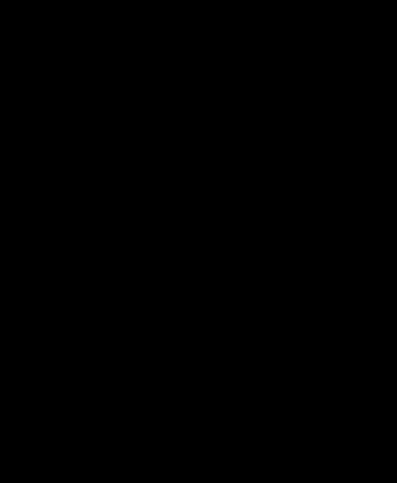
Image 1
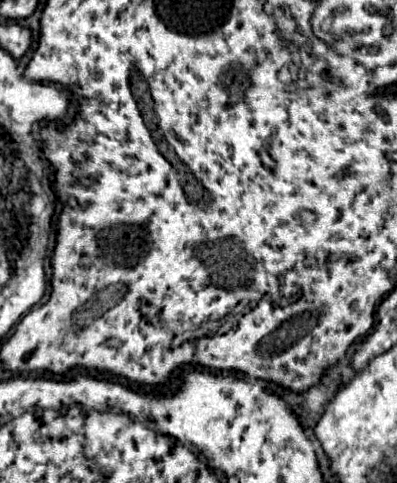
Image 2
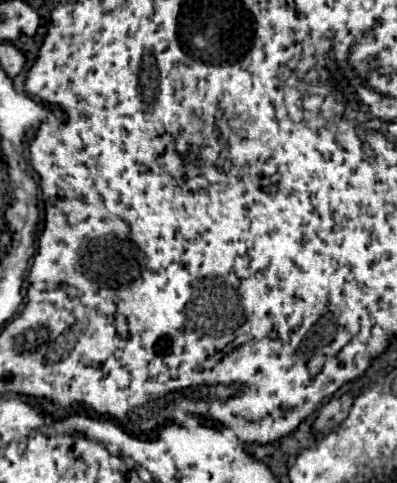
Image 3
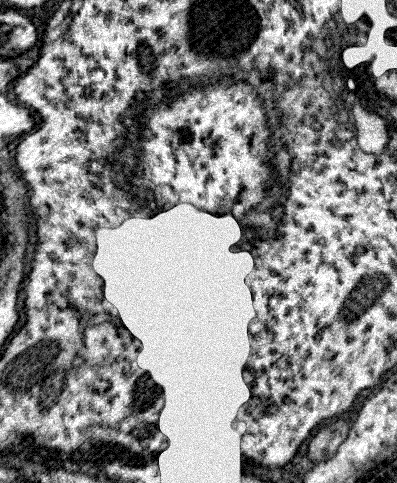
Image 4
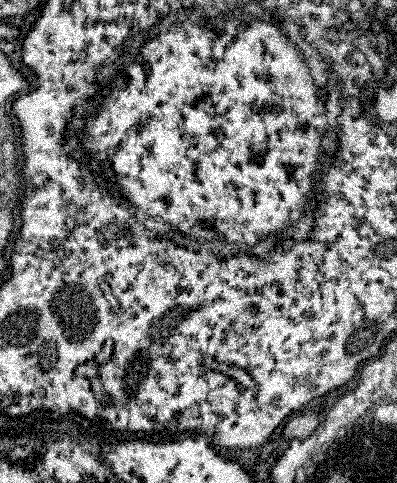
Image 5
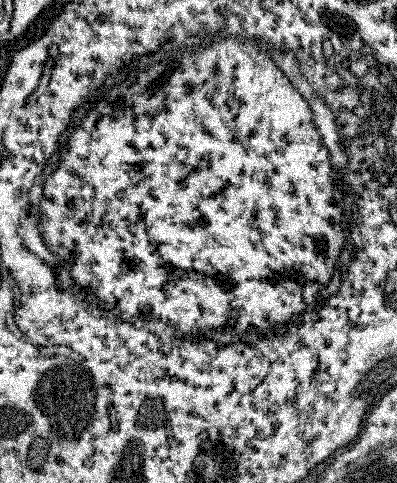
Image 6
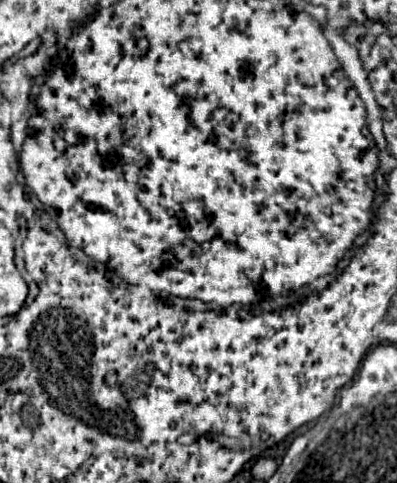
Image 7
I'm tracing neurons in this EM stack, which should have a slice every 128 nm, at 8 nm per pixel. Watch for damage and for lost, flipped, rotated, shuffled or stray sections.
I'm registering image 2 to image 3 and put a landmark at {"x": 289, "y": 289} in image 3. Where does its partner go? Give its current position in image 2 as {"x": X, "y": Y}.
{"x": 300, "y": 252}

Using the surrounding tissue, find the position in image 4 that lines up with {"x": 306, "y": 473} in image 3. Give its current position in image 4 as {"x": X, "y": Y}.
{"x": 319, "y": 480}

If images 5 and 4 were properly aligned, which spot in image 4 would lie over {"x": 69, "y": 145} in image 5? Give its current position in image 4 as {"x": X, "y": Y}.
{"x": 59, "y": 177}

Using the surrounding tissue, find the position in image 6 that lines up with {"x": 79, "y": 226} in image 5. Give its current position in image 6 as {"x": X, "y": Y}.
{"x": 68, "y": 308}

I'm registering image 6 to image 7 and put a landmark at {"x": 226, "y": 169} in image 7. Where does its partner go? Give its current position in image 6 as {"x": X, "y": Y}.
{"x": 224, "y": 220}

